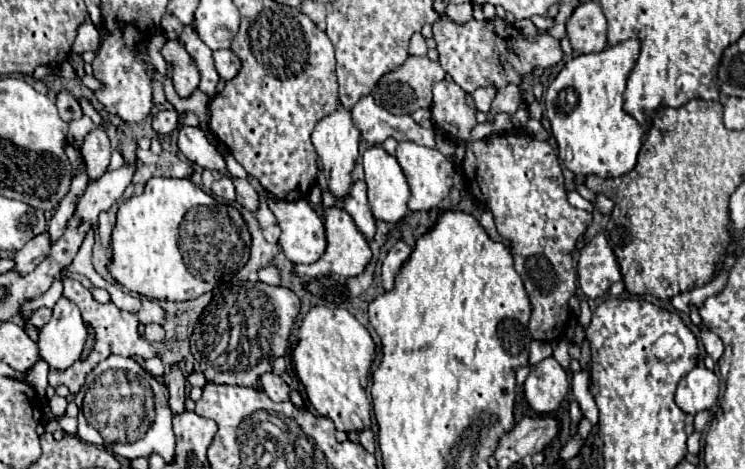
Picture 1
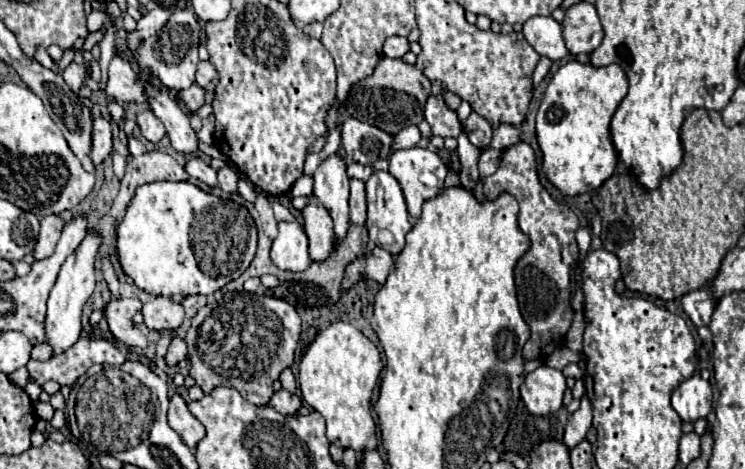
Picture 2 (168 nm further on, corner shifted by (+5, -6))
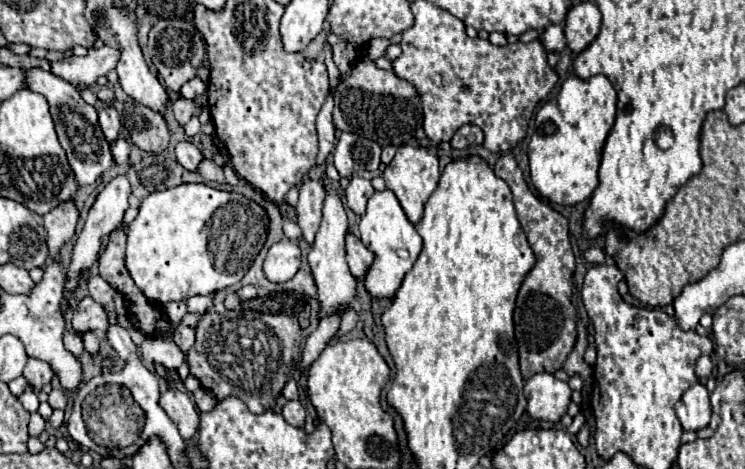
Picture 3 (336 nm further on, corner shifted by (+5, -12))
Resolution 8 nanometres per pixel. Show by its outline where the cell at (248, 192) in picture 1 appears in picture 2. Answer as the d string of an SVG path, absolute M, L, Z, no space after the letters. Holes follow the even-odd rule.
M224 166L218 170L218 184L222 190L226 190L230 194L236 194L236 178L238 178L238 174L230 166Z

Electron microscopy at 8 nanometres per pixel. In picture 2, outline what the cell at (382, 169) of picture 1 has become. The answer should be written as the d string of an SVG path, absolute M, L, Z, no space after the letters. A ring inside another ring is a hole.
M374 172L368 182L366 182L366 196L368 196L368 220L366 220L366 228L368 228L368 236L370 240L388 250L392 256L400 254L404 250L404 242L406 242L406 234L412 228L410 220L408 220L408 210L406 210L406 202L400 190L400 184L396 182L396 178L390 172ZM380 232L390 232L390 238L394 238L394 242L386 242L382 240Z

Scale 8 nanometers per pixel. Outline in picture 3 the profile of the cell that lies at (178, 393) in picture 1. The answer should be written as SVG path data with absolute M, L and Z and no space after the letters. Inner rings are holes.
M178 326L172 340L178 344L178 348L186 354L194 346L194 330L188 326Z

